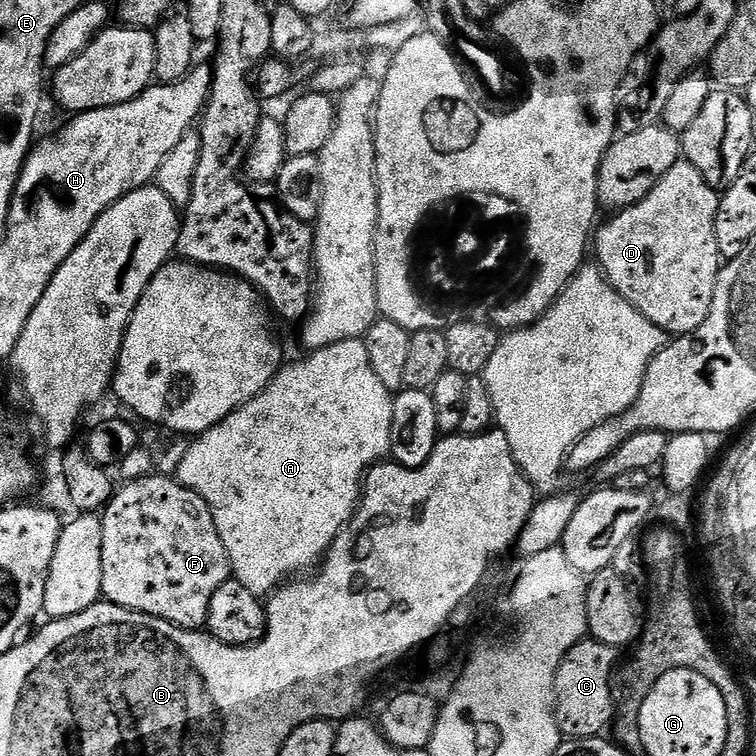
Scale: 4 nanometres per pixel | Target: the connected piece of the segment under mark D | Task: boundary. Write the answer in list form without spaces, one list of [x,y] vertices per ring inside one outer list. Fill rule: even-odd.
[[[682,158],[642,202],[619,209],[595,229],[594,256],[596,252],[598,267],[612,289],[673,337],[698,330],[710,314],[722,267],[716,237],[720,198],[707,178]]]

